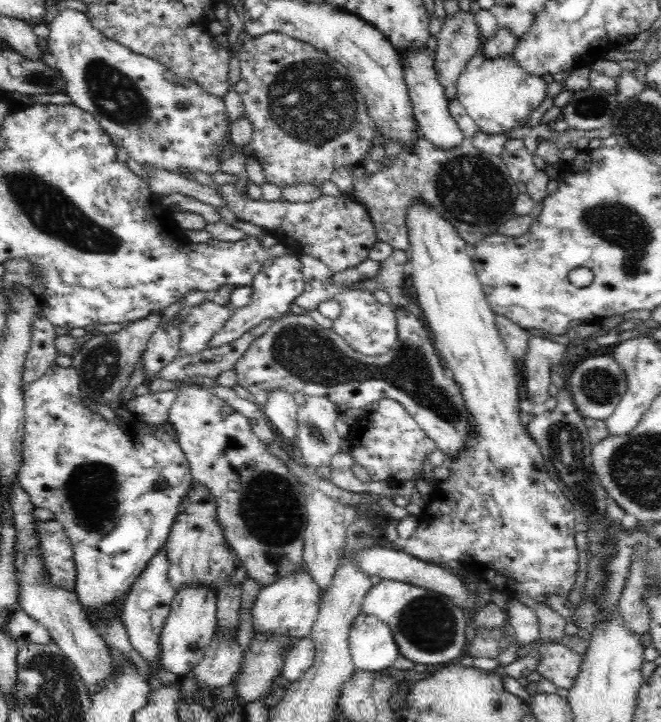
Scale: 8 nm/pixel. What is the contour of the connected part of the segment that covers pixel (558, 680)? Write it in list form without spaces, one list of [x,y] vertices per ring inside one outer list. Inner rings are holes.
[[[544,642],[538,647],[538,674],[556,685],[557,689],[572,688],[583,655],[574,653],[562,643]]]

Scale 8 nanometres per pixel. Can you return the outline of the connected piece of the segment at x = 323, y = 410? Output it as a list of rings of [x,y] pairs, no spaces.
[[[305,396],[305,403],[297,410],[296,438],[301,457],[310,470],[329,466],[330,459],[340,451],[340,436],[336,431],[339,412],[336,405],[325,396]]]

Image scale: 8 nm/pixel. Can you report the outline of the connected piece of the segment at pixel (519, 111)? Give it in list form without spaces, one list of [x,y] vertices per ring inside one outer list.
[[[480,48],[468,61],[468,65],[457,80],[457,100],[472,117],[480,132],[488,135],[505,136],[514,128],[522,128],[526,125],[530,113],[547,98],[547,84],[543,78],[531,76],[518,65],[512,54],[486,59]]]

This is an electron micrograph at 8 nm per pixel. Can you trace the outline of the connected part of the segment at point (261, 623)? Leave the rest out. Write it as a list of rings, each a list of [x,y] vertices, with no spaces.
[[[303,566],[300,572],[284,576],[282,580],[265,586],[260,591],[252,608],[255,634],[296,637],[296,640],[310,636],[319,614],[320,602],[321,590]]]

